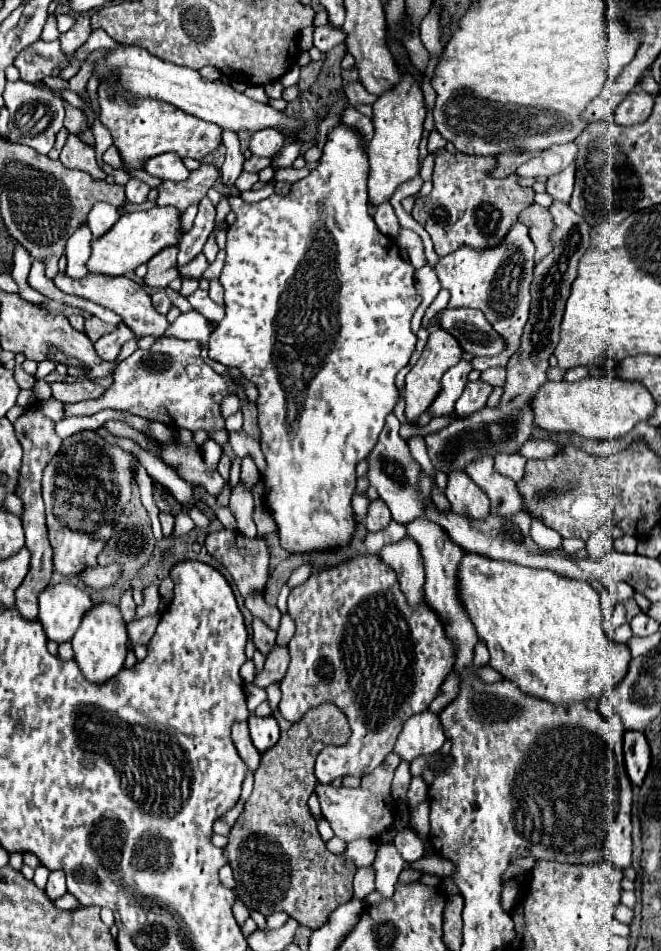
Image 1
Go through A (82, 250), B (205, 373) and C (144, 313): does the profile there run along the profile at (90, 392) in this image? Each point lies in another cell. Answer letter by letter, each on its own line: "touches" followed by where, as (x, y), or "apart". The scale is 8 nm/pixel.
A: apart
B: touches (85, 400)
C: apart

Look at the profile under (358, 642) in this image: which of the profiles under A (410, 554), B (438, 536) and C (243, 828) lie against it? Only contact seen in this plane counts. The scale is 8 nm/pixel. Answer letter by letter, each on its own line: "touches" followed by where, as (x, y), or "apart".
A: touches (399, 583)
B: touches (441, 622)
C: touches (328, 745)

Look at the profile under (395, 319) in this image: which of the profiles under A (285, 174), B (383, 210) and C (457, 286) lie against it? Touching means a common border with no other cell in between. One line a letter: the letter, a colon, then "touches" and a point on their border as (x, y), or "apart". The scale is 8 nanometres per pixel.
A: touches (303, 178)
B: touches (378, 228)
C: apart

